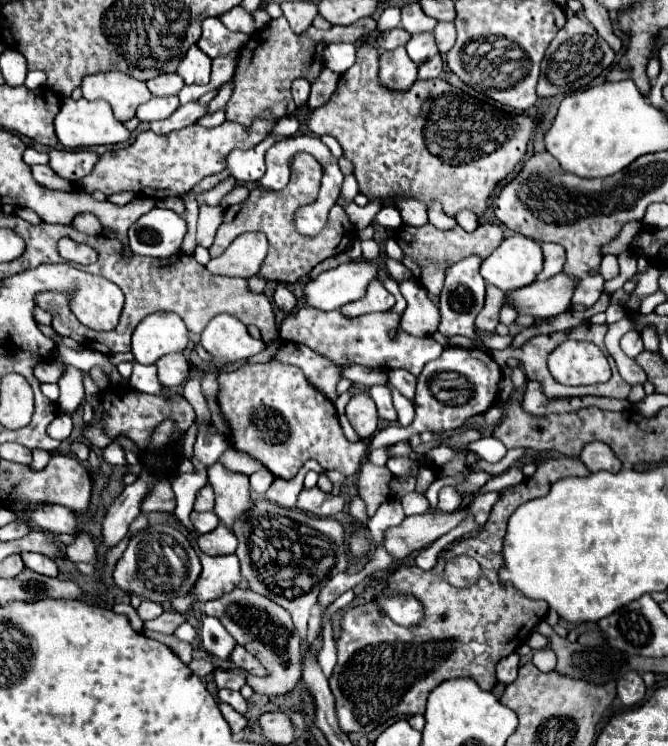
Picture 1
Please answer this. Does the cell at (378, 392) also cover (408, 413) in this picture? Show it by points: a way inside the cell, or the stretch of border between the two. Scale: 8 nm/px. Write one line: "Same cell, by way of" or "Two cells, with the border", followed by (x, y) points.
Two cells, with the border (392, 390), (392, 402), (395, 411), (397, 412), (396, 423)

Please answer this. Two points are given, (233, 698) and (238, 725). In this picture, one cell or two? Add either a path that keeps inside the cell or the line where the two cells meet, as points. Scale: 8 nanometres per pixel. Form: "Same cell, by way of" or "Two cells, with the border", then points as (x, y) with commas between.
Two cells, with the border (218, 702), (228, 703), (231, 707), (233, 707), (233, 709), (235, 709), (235, 711), (244, 714)

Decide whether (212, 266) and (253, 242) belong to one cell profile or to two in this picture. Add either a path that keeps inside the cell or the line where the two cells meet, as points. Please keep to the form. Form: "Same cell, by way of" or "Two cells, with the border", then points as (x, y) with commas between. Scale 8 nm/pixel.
Same cell, by way of (232, 258)

